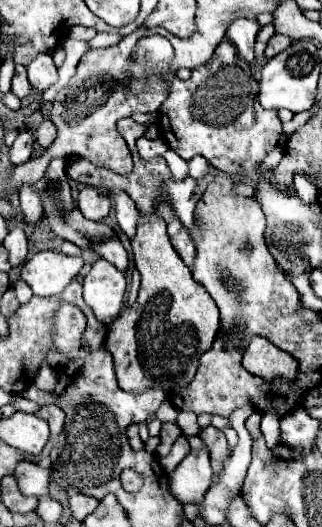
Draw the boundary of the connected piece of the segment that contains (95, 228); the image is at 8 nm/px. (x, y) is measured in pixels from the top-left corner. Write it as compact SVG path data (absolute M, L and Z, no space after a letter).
M52 159L50 165L48 165L48 171L46 171L46 177L42 177L38 181L38 193L40 193L40 199L44 203L44 209L46 209L46 217L50 221L50 227L56 235L60 235L62 239L66 241L72 241L74 245L78 245L80 249L90 249L90 241L100 241L104 237L110 237L114 235L114 231L104 225L104 223L94 223L94 221L88 221L82 217L80 209L74 205L72 201L72 195L70 195L70 185L68 185L68 177L66 177L66 163L64 159Z

